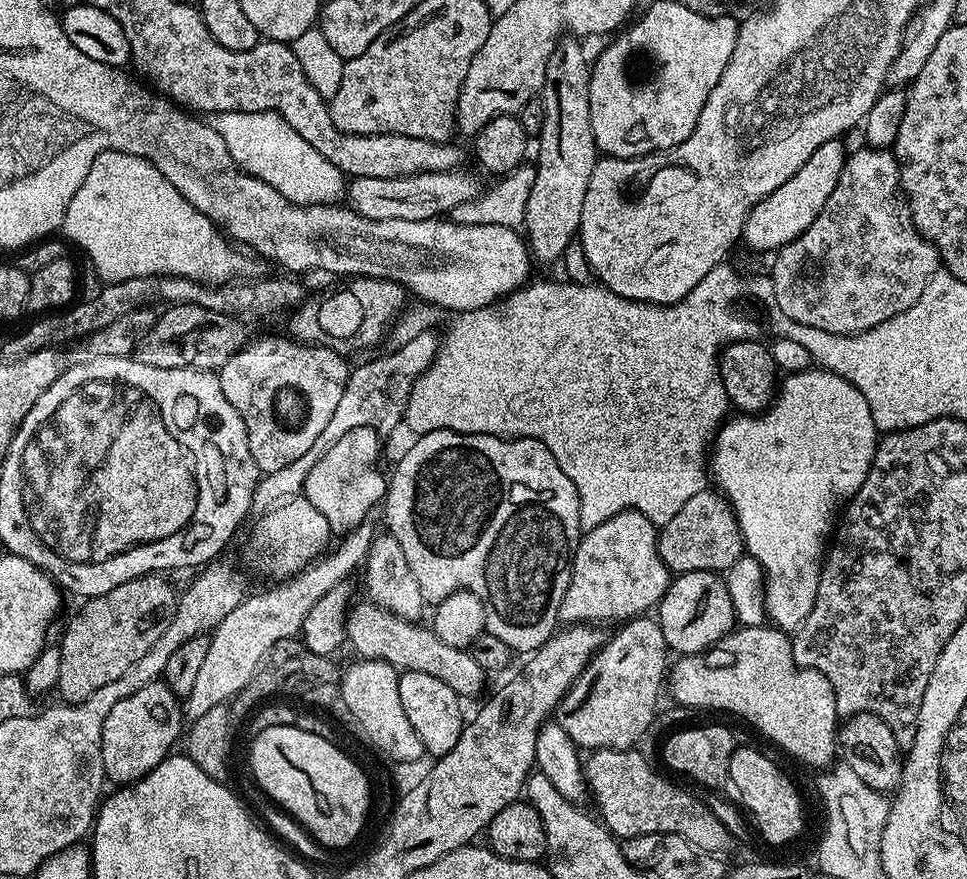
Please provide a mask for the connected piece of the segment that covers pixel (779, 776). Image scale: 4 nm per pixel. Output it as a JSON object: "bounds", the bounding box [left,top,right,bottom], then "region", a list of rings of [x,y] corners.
{"bounds":[728,746,804,844],"region":[[[737,746],[732,752],[728,773],[731,791],[736,791],[735,799],[746,813],[756,836],[760,835],[768,844],[788,844],[799,838],[804,828],[804,804],[800,801],[800,792],[766,753]]]}

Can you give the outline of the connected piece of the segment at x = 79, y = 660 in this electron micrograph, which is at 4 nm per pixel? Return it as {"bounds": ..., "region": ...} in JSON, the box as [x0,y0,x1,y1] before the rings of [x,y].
{"bounds":[55,574,177,704],"region":[[[160,574],[139,576],[130,582],[122,582],[122,586],[114,586],[110,594],[93,596],[85,599],[84,604],[72,616],[72,621],[64,628],[64,637],[58,641],[60,650],[60,669],[58,670],[58,682],[55,691],[60,692],[59,699],[69,704],[81,704],[94,690],[102,690],[102,686],[114,682],[114,678],[122,678],[158,638],[170,626],[170,622],[176,613],[177,593],[172,593],[172,588],[167,584],[165,577]]]}

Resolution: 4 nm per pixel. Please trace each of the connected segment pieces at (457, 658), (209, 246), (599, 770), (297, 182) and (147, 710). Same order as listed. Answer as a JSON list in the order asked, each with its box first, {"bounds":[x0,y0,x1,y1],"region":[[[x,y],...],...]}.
[{"bounds":[346,602,486,698],"region":[[[371,602],[353,603],[348,609],[348,626],[346,640],[357,653],[357,657],[366,660],[384,660],[395,666],[401,673],[421,672],[430,674],[450,686],[457,696],[467,698],[476,696],[484,688],[486,674],[482,666],[472,657],[471,651],[446,646],[435,634],[431,627],[423,623],[403,620],[398,614],[390,614],[390,610],[379,608]]]},{"bounds":[62,150,244,286],"region":[[[105,150],[94,158],[90,174],[82,182],[78,194],[68,200],[62,232],[88,255],[87,263],[104,284],[126,282],[126,278],[143,276],[185,276],[205,286],[219,286],[239,281],[244,270],[240,256],[231,248],[229,237],[206,218],[191,200],[178,194],[176,185],[168,181],[143,156]]]},{"bounds":[584,748,730,853],"region":[[[598,748],[591,753],[592,757],[584,760],[584,778],[588,781],[588,792],[596,799],[595,811],[599,819],[611,830],[617,838],[629,836],[641,836],[642,834],[678,834],[690,841],[695,848],[704,852],[723,853],[723,848],[730,843],[730,837],[726,826],[715,817],[707,803],[696,796],[691,796],[684,788],[671,784],[664,776],[659,776],[648,765],[648,760],[640,750],[627,748]]]},{"bounds":[210,112,346,204],"region":[[[217,112],[211,117],[210,123],[216,132],[222,136],[222,142],[226,142],[226,150],[230,150],[230,158],[234,158],[236,167],[241,172],[248,172],[251,176],[256,176],[262,182],[266,182],[270,186],[274,186],[274,190],[281,192],[291,204],[331,204],[339,201],[339,196],[343,197],[346,192],[345,177],[330,162],[326,162],[322,158],[322,154],[318,154],[318,150],[314,150],[314,146],[310,146],[310,142],[306,142],[306,138],[302,138],[302,134],[298,134],[298,130],[294,130],[290,126],[290,122],[286,122],[286,118],[282,118],[276,112]]]},{"bounds":[102,679,182,786],"region":[[[163,679],[134,690],[130,698],[122,698],[102,726],[102,766],[104,775],[113,785],[123,786],[140,780],[154,766],[158,766],[173,751],[176,739],[181,739],[180,720],[182,721],[181,701],[172,693]]]}]

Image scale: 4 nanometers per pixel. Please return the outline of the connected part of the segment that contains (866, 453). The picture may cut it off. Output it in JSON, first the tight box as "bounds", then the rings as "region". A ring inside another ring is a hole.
{"bounds":[710,366,878,630],"region":[[[810,366],[805,372],[794,372],[785,375],[783,379],[779,381],[778,391],[775,393],[774,399],[763,412],[759,414],[736,414],[731,418],[725,419],[724,423],[719,425],[718,431],[715,433],[714,439],[710,445],[710,476],[714,481],[716,479],[715,487],[719,489],[725,500],[727,500],[728,505],[732,507],[733,514],[736,515],[736,521],[740,527],[740,533],[744,539],[744,546],[747,555],[754,557],[757,562],[762,566],[764,571],[764,611],[766,613],[767,619],[771,621],[775,627],[781,630],[795,630],[802,626],[802,622],[810,614],[810,610],[814,606],[814,598],[818,594],[818,582],[820,581],[820,570],[824,562],[824,557],[826,555],[826,549],[830,544],[830,537],[833,535],[834,529],[838,524],[838,517],[841,515],[842,509],[845,507],[847,501],[851,500],[852,496],[857,492],[862,486],[862,482],[866,482],[866,474],[872,469],[872,459],[876,456],[876,446],[878,443],[878,433],[876,427],[874,426],[874,418],[870,418],[870,406],[866,402],[866,398],[862,398],[862,393],[857,390],[850,382],[846,382],[846,378],[842,378],[838,374],[833,372],[827,372],[824,368],[819,366]]]}

